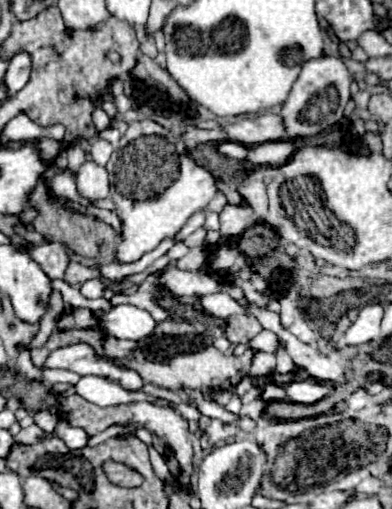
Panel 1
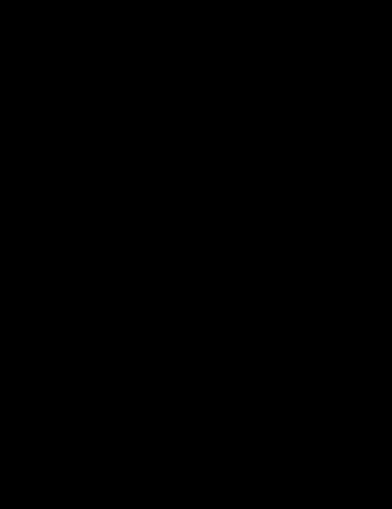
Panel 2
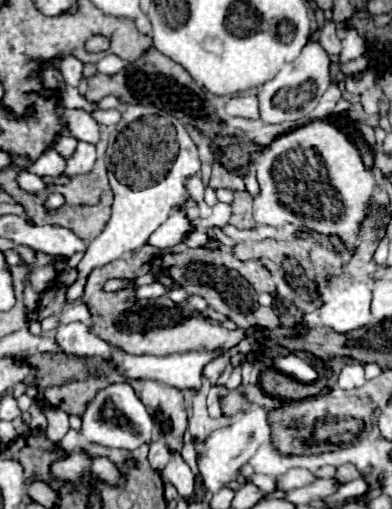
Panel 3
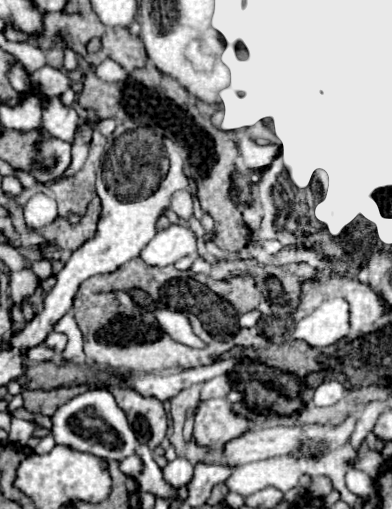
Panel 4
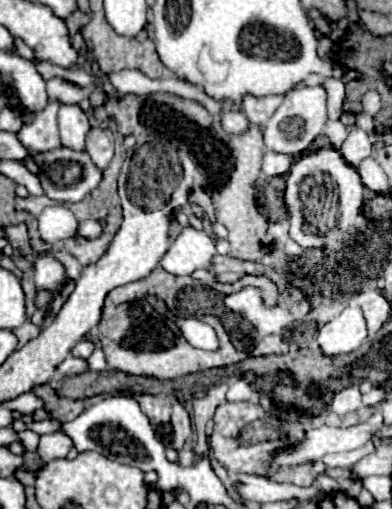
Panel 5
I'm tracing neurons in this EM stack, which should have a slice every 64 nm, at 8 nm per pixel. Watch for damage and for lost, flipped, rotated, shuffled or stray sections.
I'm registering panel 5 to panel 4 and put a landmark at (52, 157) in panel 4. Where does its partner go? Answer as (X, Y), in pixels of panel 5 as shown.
(69, 169)

